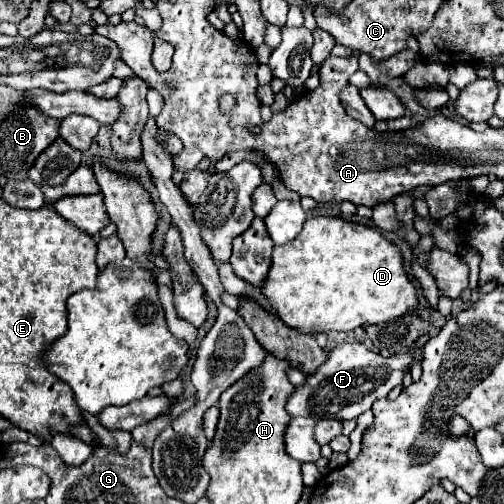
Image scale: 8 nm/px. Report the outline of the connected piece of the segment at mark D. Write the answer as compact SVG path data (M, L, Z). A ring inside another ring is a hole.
M311 217L291 243L277 245L273 249L273 263L261 291L273 307L277 307L279 319L301 333L351 331L361 325L403 317L419 305L417 289L403 267L401 249L387 241L379 229L345 221L341 217Z

